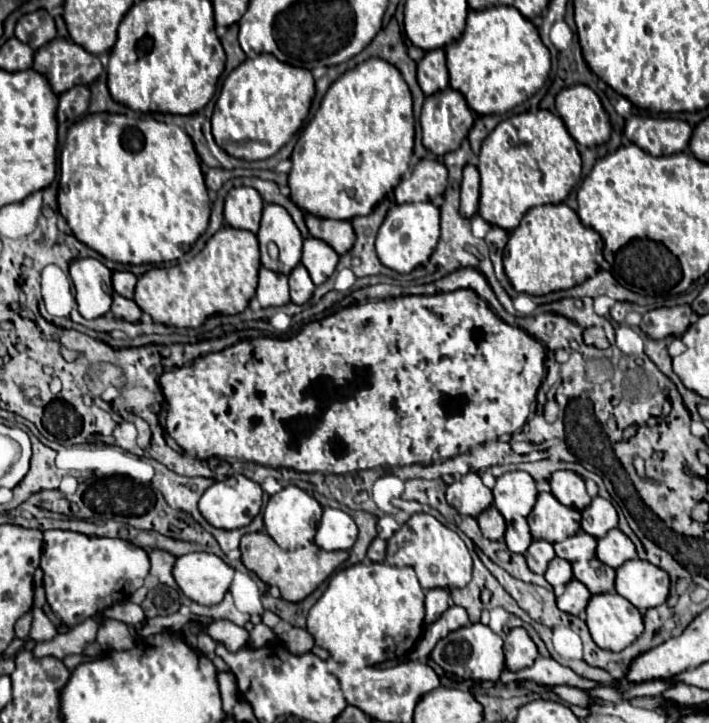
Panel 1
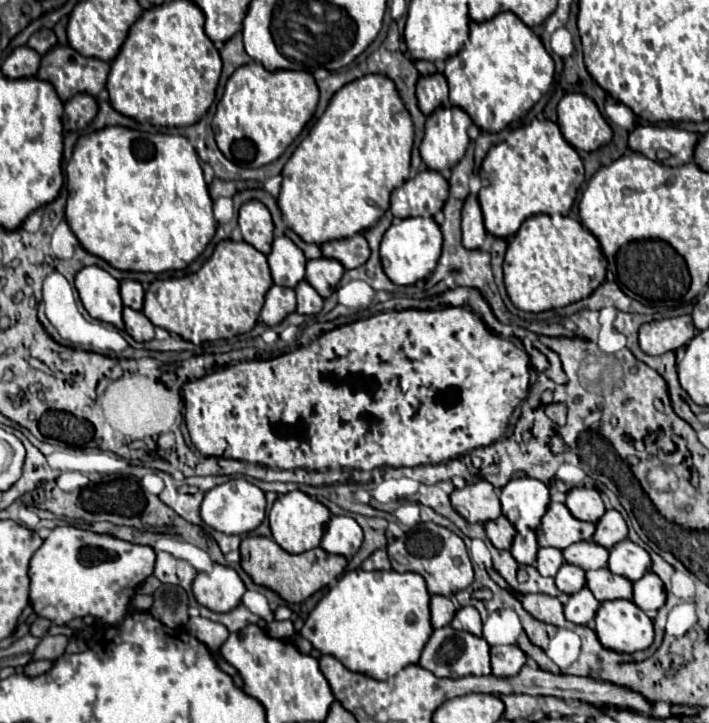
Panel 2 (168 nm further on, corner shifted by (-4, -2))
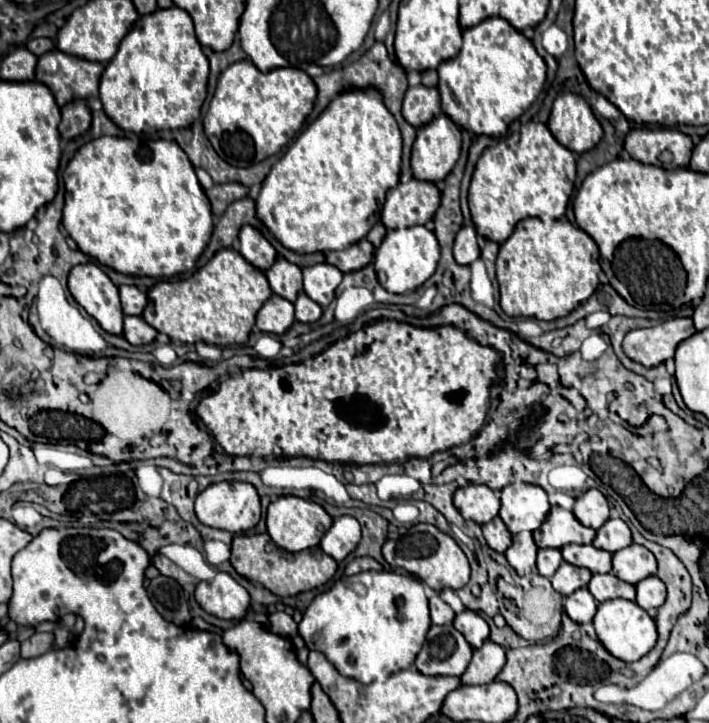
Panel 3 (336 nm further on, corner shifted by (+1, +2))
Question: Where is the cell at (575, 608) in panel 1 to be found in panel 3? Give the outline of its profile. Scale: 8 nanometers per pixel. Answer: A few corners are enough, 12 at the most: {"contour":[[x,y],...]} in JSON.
{"contour":[[585,587],[565,597],[575,623],[591,623],[597,601]]}

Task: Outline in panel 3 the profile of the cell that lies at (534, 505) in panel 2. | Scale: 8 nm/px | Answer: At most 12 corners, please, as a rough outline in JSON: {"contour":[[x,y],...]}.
{"contour":[[543,487],[501,489],[499,517],[511,533],[535,531],[549,513]]}

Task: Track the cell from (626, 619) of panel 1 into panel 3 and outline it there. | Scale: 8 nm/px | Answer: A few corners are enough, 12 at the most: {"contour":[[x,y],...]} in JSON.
{"contour":[[603,601],[593,619],[599,641],[637,661],[657,641],[655,621],[635,601]]}

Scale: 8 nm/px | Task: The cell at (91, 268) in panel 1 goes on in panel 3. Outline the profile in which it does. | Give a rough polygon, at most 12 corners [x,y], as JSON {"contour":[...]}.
{"contour":[[95,263],[71,269],[69,291],[105,331],[123,333],[117,285]]}

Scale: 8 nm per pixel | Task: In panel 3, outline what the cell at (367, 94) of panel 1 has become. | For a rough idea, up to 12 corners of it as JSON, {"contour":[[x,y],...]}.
{"contour":[[377,89],[337,95],[271,167],[257,217],[345,249],[399,183]]}

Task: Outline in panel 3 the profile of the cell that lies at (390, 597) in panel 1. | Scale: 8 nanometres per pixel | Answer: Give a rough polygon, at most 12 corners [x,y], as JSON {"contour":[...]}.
{"contour":[[337,579],[299,623],[371,683],[409,669],[429,627],[421,579]]}

